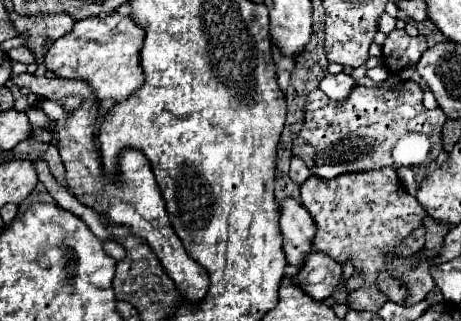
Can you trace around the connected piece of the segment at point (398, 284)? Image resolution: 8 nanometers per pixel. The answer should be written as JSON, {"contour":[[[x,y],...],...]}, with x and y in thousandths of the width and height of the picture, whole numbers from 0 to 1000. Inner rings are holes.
{"contour":[[[820,857],[816,894],[842,925],[842,938],[855,938],[863,950],[881,950],[881,894],[868,869],[855,869],[850,857]]]}

